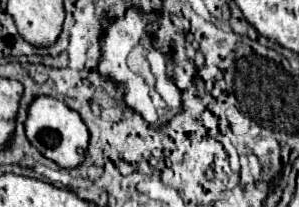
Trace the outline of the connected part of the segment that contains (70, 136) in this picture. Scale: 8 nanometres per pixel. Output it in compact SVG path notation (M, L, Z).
M39 95L27 109L27 119L25 119L25 135L29 143L43 153L47 159L55 161L59 167L73 169L83 163L85 153L87 153L87 143L89 143L89 131L81 117L71 111L63 101L53 99L49 95Z

